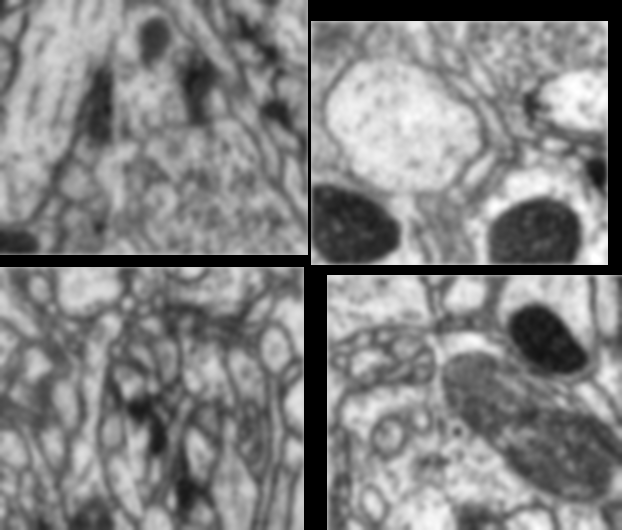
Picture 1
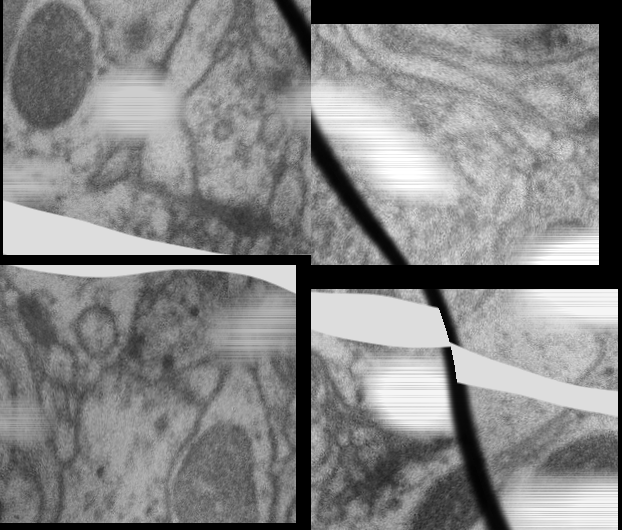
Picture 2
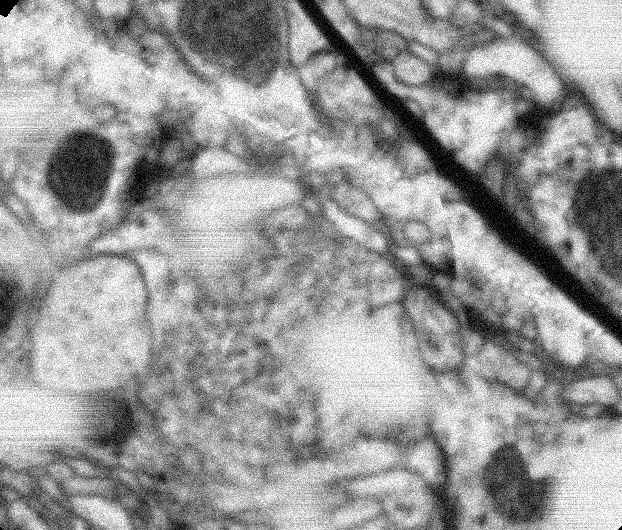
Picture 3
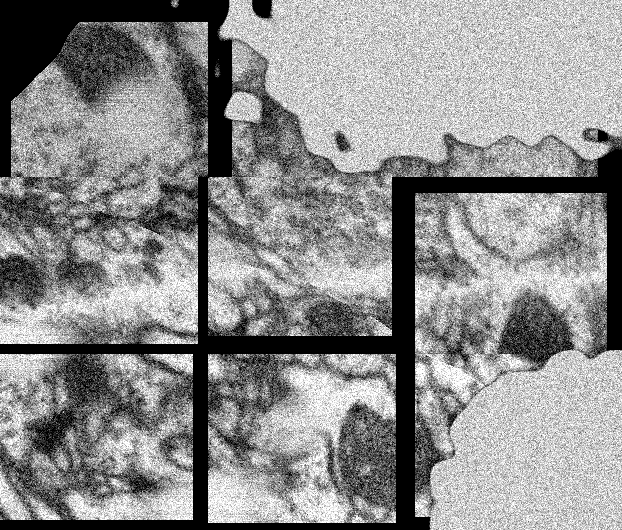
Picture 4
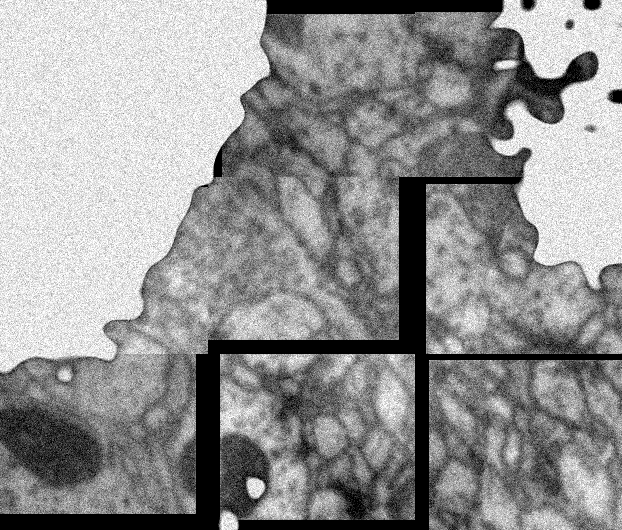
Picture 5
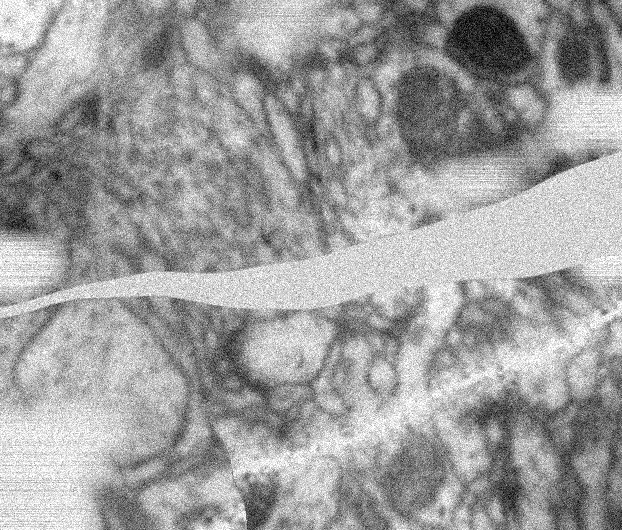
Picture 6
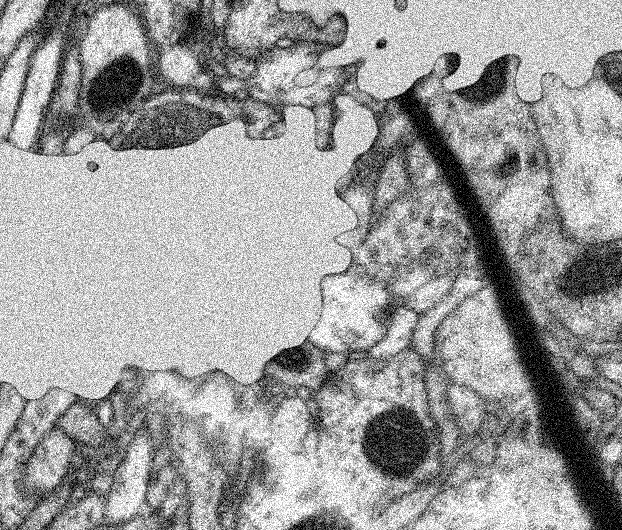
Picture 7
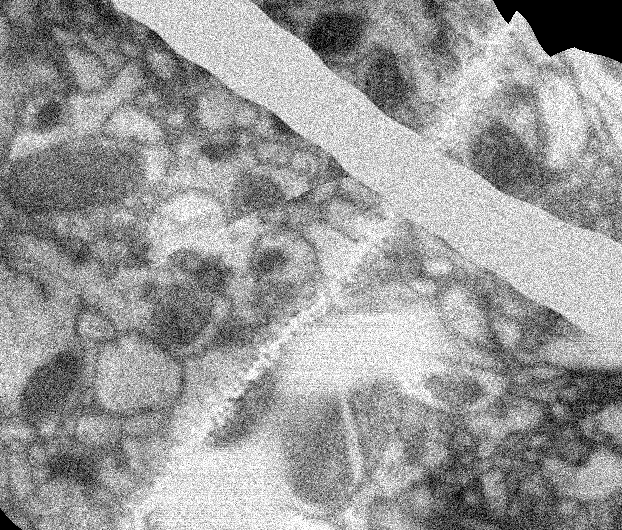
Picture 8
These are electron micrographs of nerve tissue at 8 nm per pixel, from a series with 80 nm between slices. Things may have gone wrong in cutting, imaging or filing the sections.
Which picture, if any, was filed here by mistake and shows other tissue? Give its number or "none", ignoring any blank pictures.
8

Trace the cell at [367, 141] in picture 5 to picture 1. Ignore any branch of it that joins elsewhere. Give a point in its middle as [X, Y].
[365, 366]

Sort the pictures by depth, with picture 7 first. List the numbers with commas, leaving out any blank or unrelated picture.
7, 5, 1, 6, 4, 3, 2

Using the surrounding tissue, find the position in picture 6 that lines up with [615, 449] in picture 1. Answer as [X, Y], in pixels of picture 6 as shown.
[542, 166]

